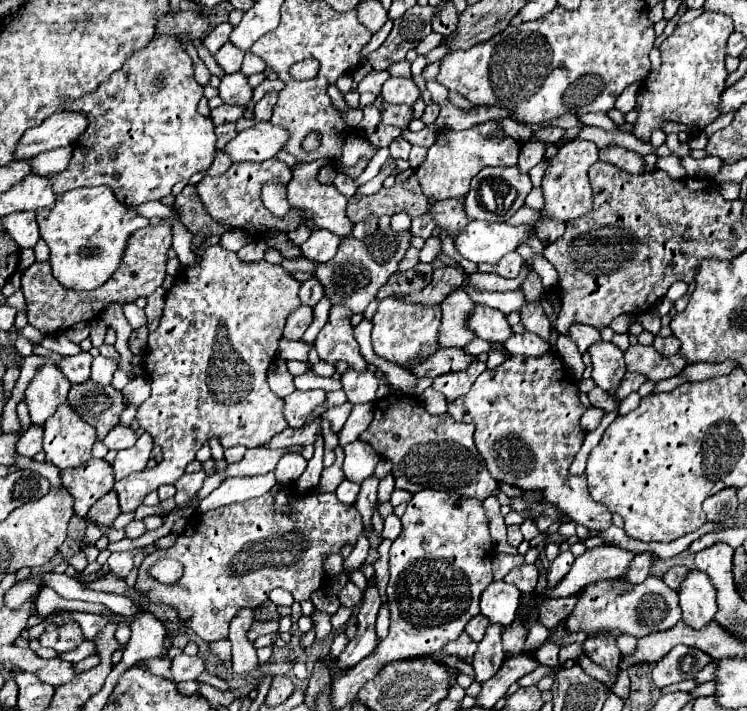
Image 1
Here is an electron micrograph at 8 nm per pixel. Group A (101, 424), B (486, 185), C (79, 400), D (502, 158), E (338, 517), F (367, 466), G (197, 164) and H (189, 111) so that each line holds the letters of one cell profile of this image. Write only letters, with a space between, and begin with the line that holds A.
A C
B
D
E
F
G H

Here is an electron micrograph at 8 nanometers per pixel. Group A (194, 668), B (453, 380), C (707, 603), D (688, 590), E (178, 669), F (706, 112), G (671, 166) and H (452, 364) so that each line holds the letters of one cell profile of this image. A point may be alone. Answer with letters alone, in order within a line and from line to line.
A E
B
C D
F
G
H

